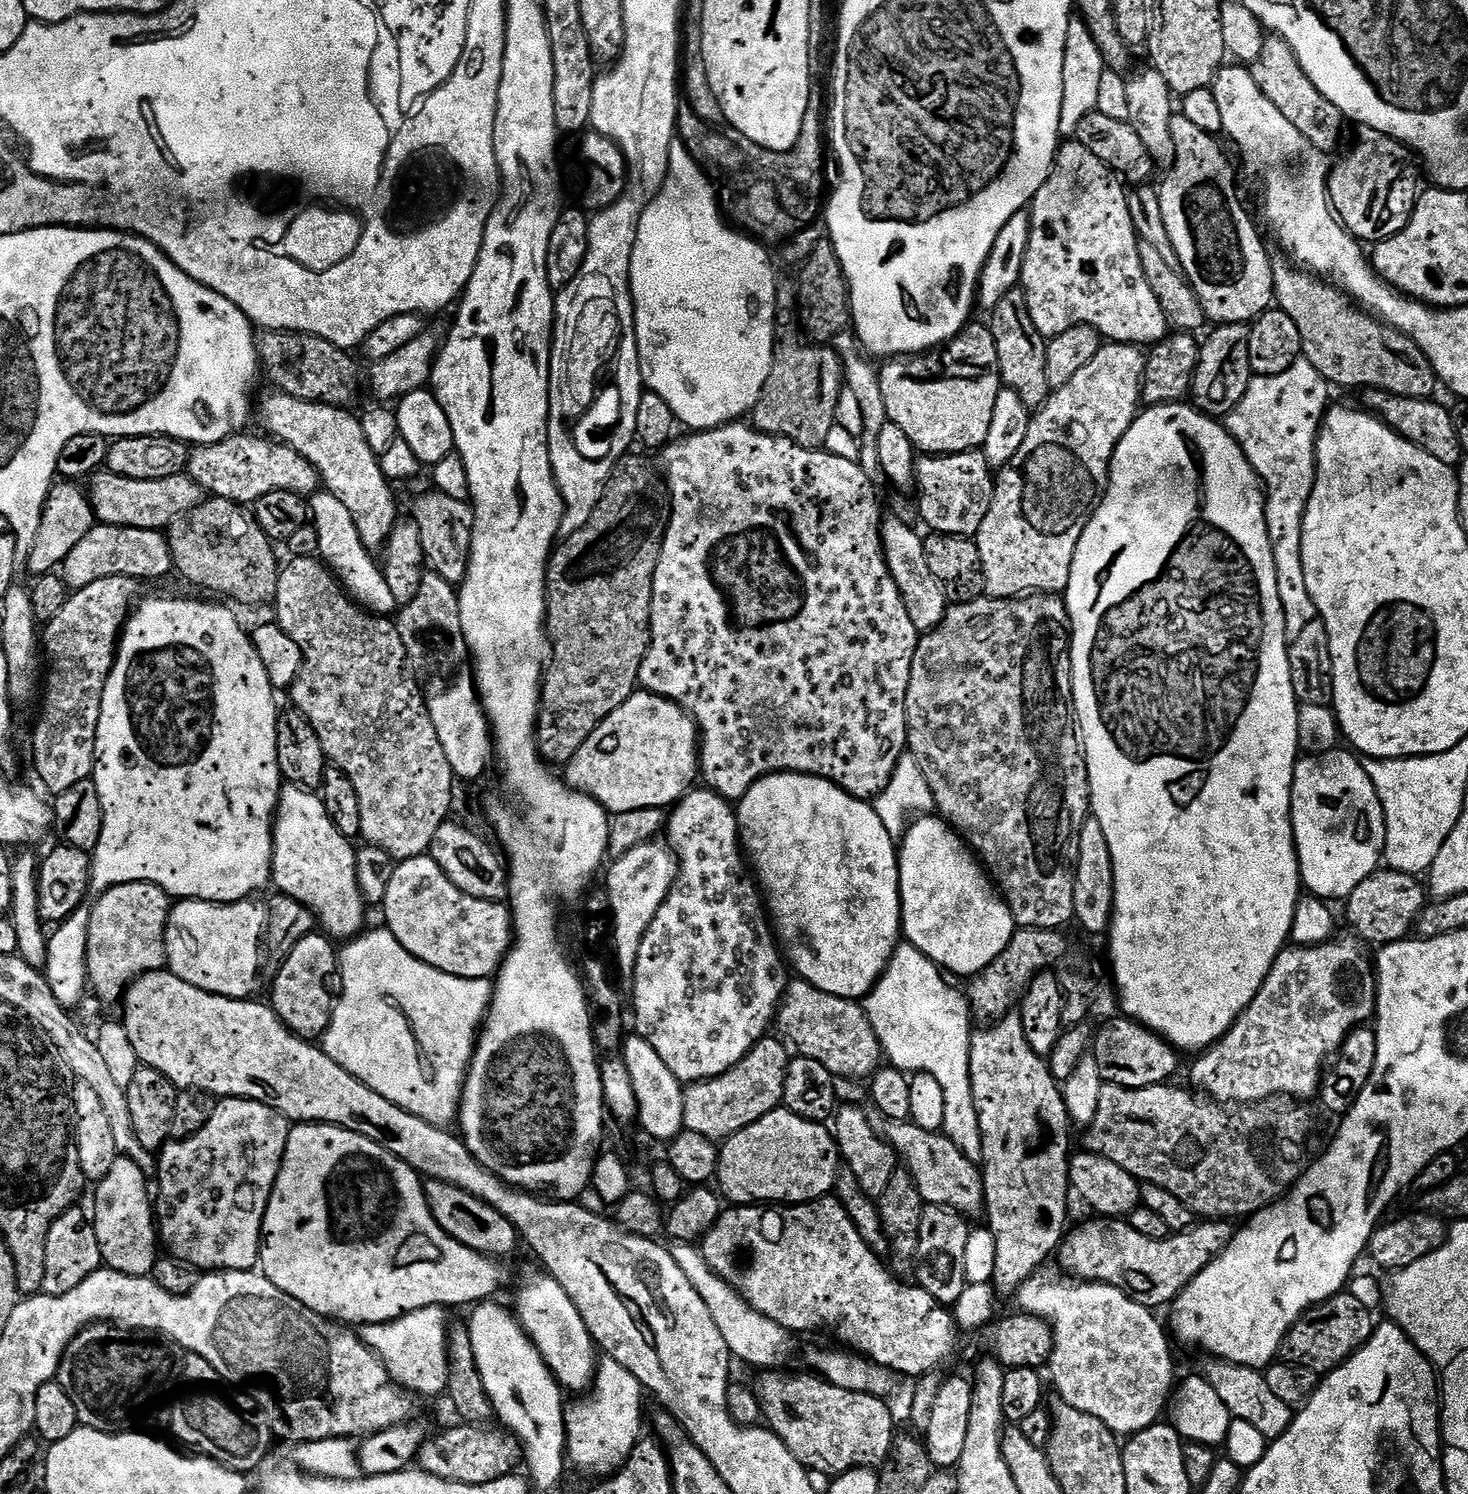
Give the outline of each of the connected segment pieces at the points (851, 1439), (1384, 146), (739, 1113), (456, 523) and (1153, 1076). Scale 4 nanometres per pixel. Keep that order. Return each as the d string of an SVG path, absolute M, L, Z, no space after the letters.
M764 1370L754 1383L760 1414L767 1427L809 1473L821 1472L827 1478L835 1478L855 1468L876 1470L883 1465L898 1432L887 1399L839 1389L816 1374L796 1376L793 1380L783 1380L778 1375Z
M1373 128L1361 131L1360 141L1328 176L1328 198L1341 224L1361 242L1375 246L1398 235L1408 225L1416 205L1416 176L1408 165L1409 149Z
M775 1039L759 1040L740 1062L726 1070L726 1074L699 1080L684 1088L684 1127L687 1131L723 1142L783 1105L790 1052L783 1039Z
M429 490L425 496L418 497L410 512L410 519L418 526L418 538L422 538L427 567L442 574L442 578L454 586L463 584L468 573L468 559L472 549L472 517L471 507L465 501L446 498L446 494L435 490Z
M1117 1014L1100 1029L1095 1029L1090 1052L1096 1057L1102 1078L1107 1083L1123 1088L1149 1088L1168 1084L1171 1076L1179 1070L1182 1059L1181 1053L1173 1044L1168 1044L1157 1032L1152 1032L1123 1014Z

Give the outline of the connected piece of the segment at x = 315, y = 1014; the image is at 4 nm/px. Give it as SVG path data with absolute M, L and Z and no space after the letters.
M313 930L294 946L294 950L290 950L284 963L275 969L276 981L272 984L270 1006L276 1012L276 1017L295 1036L309 1042L323 1037L324 1031L328 1029L328 1023L332 1020L334 996L333 993L332 996L328 993L328 984L324 981L338 968L338 952L335 947L332 949L331 943L333 944L333 941L327 935Z

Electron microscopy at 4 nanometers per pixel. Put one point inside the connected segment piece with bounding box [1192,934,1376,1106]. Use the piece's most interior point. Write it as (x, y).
(1311, 1001)

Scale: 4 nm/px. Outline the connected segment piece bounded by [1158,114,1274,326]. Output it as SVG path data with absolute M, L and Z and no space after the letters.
M1183 114L1173 115L1170 122L1170 134L1174 138L1174 146L1176 147L1176 160L1167 169L1168 177L1164 180L1164 185L1159 185L1160 205L1162 206L1162 222L1166 222L1166 234L1170 234L1170 242L1174 242L1174 254L1178 254L1178 262L1180 263L1180 272L1186 277L1188 284L1196 293L1197 298L1201 302L1202 310L1207 319L1213 325L1222 324L1248 324L1254 322L1263 312L1269 311L1274 304L1274 293L1272 291L1272 260L1268 252L1264 249L1264 244L1260 241L1260 232L1256 229L1254 221L1248 217L1248 212L1244 209L1244 204L1240 201L1240 196L1236 193L1236 184L1232 181L1232 168L1228 165L1228 160L1224 157L1224 152L1220 149L1220 144L1213 133L1206 130L1198 130L1198 126L1194 126L1194 122L1190 122L1190 118L1186 118Z

